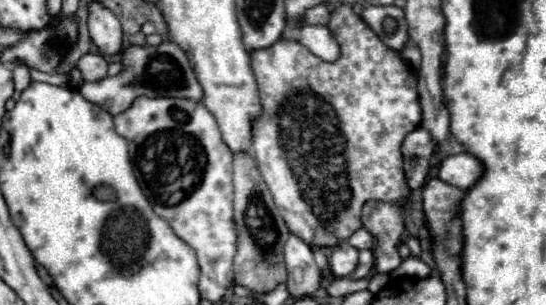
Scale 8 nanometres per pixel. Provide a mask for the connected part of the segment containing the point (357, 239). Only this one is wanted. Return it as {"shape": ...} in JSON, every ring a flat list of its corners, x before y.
{"shape":[[359,229,351,235,349,243,355,247,355,249,371,249,373,247,373,235,367,233,367,229]]}

